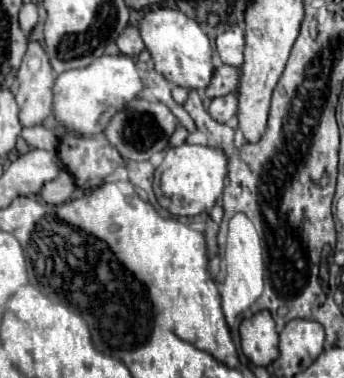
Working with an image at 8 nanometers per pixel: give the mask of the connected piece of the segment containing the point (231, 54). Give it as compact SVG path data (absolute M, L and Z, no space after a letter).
M231 25L227 31L217 35L217 53L225 65L241 67L243 65L243 47L245 47L245 37L243 29L239 25Z

